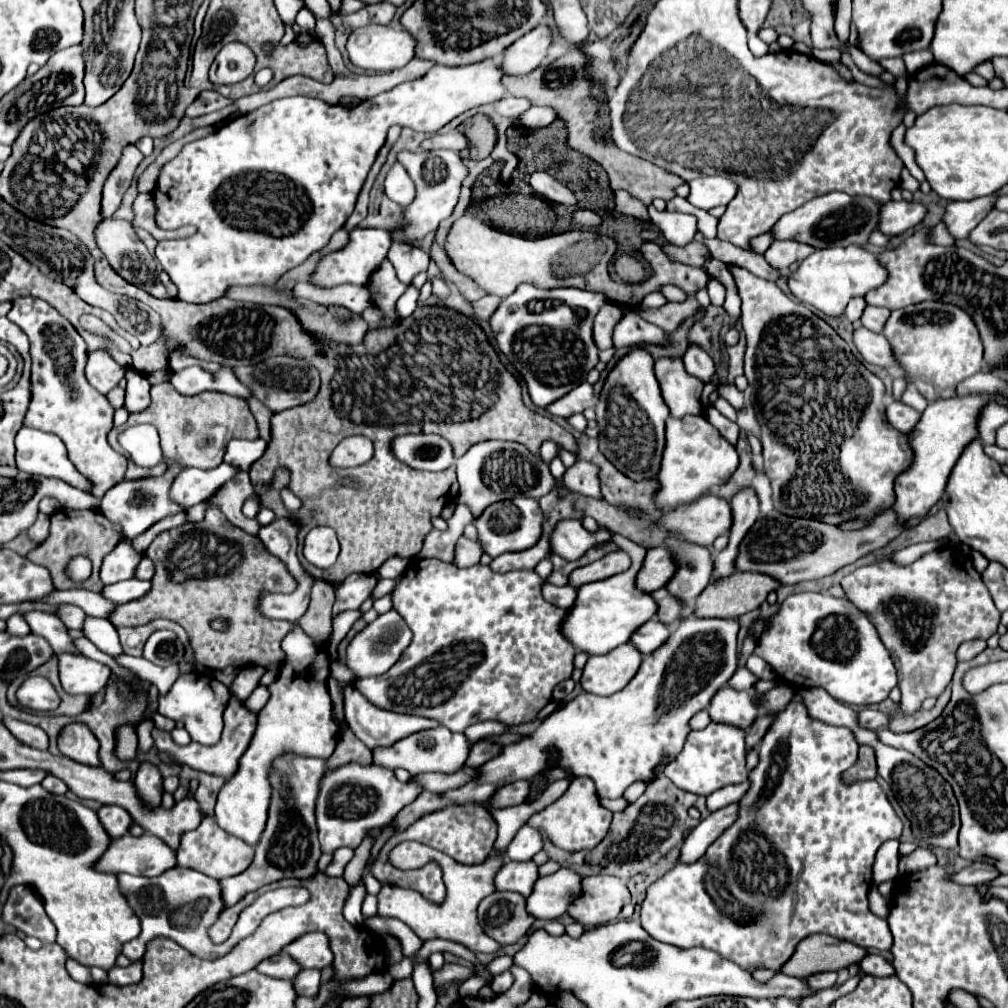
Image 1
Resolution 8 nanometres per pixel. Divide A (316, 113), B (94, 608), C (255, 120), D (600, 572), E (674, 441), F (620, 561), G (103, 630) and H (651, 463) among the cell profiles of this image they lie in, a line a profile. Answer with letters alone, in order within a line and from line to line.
A C
B
D F
E
G
H

